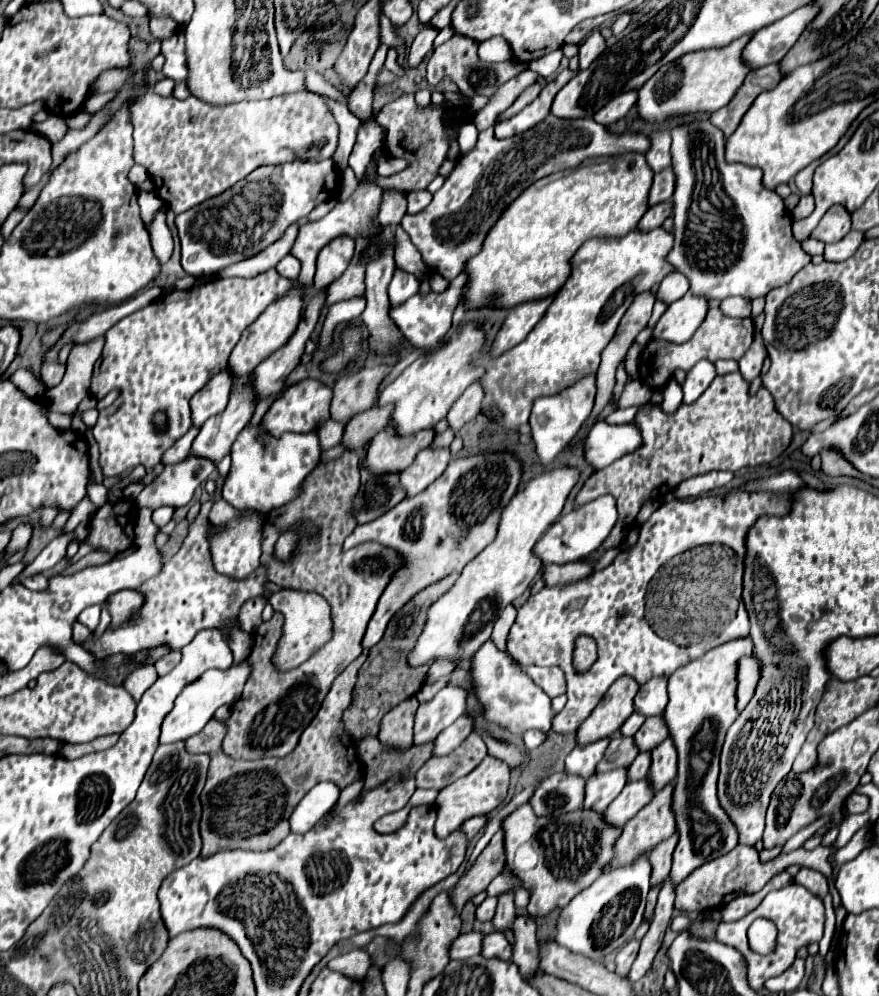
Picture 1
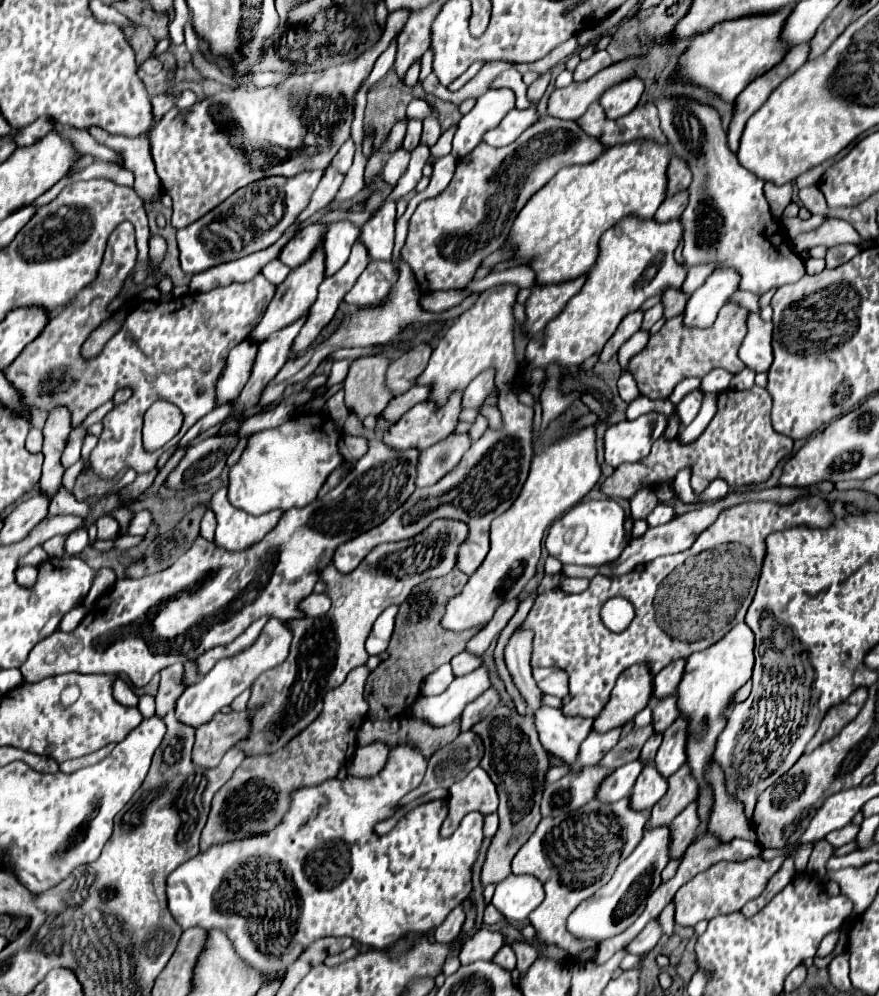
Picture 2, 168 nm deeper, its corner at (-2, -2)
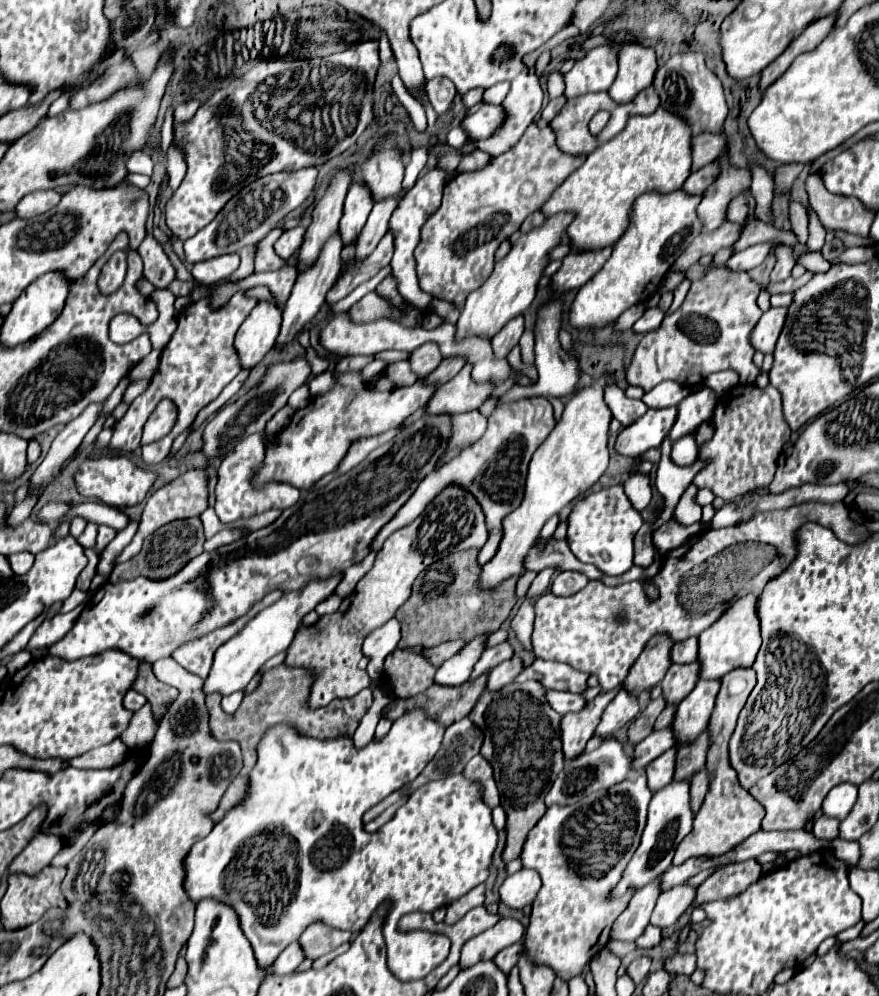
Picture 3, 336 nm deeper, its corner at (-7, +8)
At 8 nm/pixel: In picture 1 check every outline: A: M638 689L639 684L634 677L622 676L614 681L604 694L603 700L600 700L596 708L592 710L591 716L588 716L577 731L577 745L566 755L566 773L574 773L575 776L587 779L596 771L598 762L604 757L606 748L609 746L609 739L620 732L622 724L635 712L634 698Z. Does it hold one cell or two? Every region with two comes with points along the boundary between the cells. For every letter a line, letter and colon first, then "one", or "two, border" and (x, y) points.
A: two, border (609, 738), (605, 736), (577, 745)

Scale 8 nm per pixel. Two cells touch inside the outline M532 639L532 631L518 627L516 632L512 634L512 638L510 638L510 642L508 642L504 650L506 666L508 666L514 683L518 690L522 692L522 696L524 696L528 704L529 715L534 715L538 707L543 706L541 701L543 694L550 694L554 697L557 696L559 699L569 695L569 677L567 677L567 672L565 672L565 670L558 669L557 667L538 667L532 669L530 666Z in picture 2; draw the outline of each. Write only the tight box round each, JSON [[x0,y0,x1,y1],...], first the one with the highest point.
[[504,627,543,715],[532,667,569,699]]

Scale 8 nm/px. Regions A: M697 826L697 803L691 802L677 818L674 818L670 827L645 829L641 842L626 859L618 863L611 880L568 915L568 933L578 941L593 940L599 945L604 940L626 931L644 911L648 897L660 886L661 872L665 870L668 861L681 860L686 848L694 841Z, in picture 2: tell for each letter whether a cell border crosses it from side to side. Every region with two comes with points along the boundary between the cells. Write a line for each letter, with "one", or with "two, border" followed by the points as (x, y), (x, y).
A: two, border (669, 827), (668, 844), (669, 860)

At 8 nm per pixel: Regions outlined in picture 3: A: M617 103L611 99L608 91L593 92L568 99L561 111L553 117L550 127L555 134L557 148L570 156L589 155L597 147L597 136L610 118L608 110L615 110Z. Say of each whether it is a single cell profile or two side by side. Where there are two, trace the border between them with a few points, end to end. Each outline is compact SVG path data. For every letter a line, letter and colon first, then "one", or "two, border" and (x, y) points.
A: two, border (607, 111), (601, 109), (589, 121), (589, 131), (595, 135)

